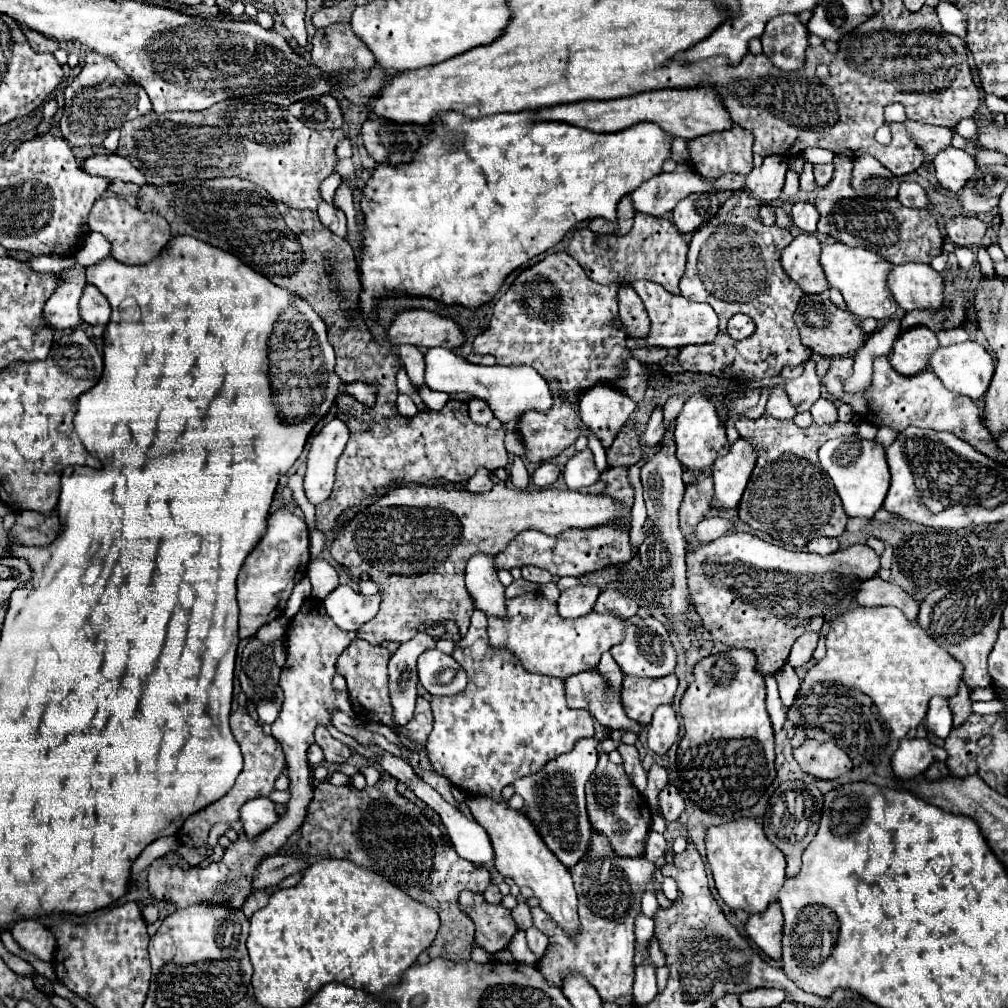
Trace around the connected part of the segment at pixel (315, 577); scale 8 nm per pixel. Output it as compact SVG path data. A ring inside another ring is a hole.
M316 557L308 565L308 579L312 581L312 595L322 599L326 597L332 589L338 587L338 573L336 569L324 561L322 557Z

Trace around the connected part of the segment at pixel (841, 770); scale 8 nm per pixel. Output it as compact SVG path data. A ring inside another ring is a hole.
M806 741L794 749L794 759L808 775L824 781L834 781L852 771L850 757L832 741Z

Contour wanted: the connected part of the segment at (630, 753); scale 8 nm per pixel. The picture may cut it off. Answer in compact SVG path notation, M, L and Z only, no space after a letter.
M613 730L610 737L618 743L618 753L622 755L622 767L624 767L626 775L630 777L630 783L636 785L636 789L642 793L646 789L646 771L642 767L642 761L638 757L636 747L622 743L622 735L620 730Z

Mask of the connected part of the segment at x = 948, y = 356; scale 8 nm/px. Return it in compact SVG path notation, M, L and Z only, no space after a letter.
M964 341L964 343L956 343L956 345L948 345L948 347L938 347L930 355L930 367L940 377L940 381L944 383L946 389L966 395L974 401L978 401L986 393L990 379L994 375L994 361L992 361L990 353L976 341Z

